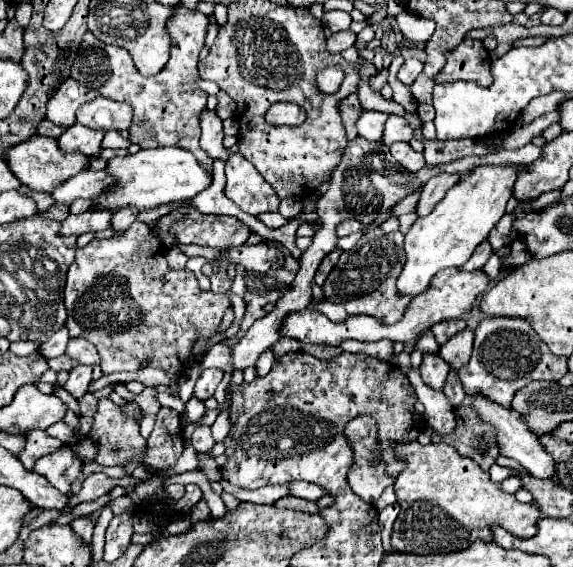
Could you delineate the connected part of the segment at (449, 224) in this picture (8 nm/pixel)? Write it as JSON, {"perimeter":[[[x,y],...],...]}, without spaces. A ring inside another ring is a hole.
{"perimeter":[[[528,164],[478,166],[456,186],[452,186],[428,216],[422,216],[412,224],[404,242],[408,260],[398,278],[398,290],[402,296],[418,296],[430,286],[430,280],[438,270],[468,262],[476,246],[488,238],[500,216],[506,214],[506,204],[518,172],[524,172],[526,168]]]}

